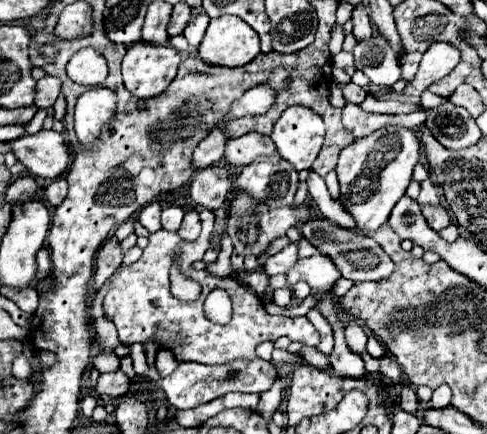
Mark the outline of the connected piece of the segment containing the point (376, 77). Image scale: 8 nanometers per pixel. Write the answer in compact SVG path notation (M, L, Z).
M379 34L367 42L359 42L353 56L357 68L363 70L373 84L391 88L401 78L401 64L397 64L397 56L393 54L389 42Z

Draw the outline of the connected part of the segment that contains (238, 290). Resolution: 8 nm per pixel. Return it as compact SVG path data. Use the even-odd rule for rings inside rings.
M201 212L203 230L197 240L185 242L177 236L177 232L169 232L165 228L149 234L149 244L143 250L143 256L121 270L121 274L113 280L111 290L105 294L103 312L117 326L121 344L145 342L149 338L159 344L167 344L167 348L175 350L177 360L191 360L199 364L227 364L233 360L255 360L255 348L263 340L277 340L279 336L289 336L293 342L303 342L305 346L319 344L319 332L309 322L307 316L271 316L265 312L263 302L257 296L251 296L237 280L233 278L213 278L205 270L191 270L193 262L203 258L203 252L209 246L209 234L213 230L213 212ZM169 256L171 262L181 266L181 272L201 284L201 296L195 302L177 300L169 292ZM159 272L159 274L157 274ZM213 288L223 288L231 296L233 302L233 318L227 326L213 324L203 314L203 300ZM163 328L163 330L159 330Z

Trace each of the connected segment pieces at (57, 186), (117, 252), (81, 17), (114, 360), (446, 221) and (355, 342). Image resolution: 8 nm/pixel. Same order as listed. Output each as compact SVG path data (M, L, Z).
M61 176L57 180L53 180L45 190L43 190L43 200L47 200L49 206L59 206L61 200L66 198L68 192L68 183L66 179Z
M107 240L99 252L97 252L97 270L95 270L95 290L99 290L103 286L103 282L117 270L117 266L121 264L123 254L119 248L117 240Z
M78 1L66 6L60 14L55 36L71 40L81 34L91 34L91 28L93 28L93 10L87 2Z
M97 354L93 358L93 366L99 370L99 372L117 372L119 370L119 358L117 354Z
M423 206L421 212L423 212L427 224L429 224L435 232L441 232L443 228L447 228L447 226L451 224L451 218L449 218L449 214L445 212L443 206Z
M349 320L347 330L345 330L345 336L347 336L349 348L353 348L353 352L357 352L357 354L363 354L363 352L365 352L367 334L365 334L363 326L361 326L357 320Z

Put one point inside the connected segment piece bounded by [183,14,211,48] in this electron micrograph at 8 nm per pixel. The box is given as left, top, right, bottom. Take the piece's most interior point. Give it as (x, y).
(196, 28)

